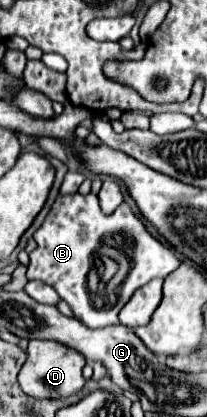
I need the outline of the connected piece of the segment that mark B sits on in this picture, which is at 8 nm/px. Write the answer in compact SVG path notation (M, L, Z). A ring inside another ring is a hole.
M70 194L70 196L56 196L44 224L34 232L36 248L30 252L28 264L28 280L42 280L44 284L52 286L58 296L68 302L74 316L90 328L104 328L118 322L118 312L130 300L130 296L150 282L152 278L166 278L176 266L180 264L176 250L158 242L146 226L136 218L128 204L120 204L116 212L102 214L98 206L98 198L94 194ZM118 238L118 248L130 248L130 268L116 288L112 296L108 296L108 282L102 280L104 264L98 258L100 250L110 244L110 240ZM92 270L92 284L88 282Z

